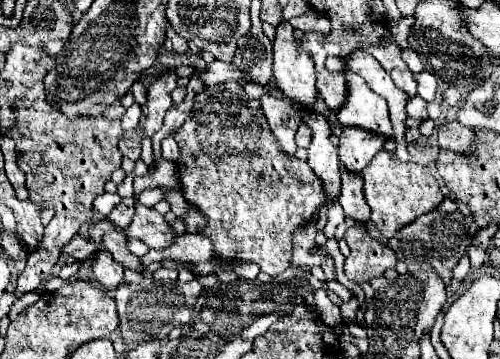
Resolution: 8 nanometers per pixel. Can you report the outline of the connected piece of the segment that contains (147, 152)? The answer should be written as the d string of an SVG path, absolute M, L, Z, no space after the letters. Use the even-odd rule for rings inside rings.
M175 68L167 70L161 78L157 78L155 82L151 82L151 86L147 88L147 102L145 102L145 106L141 106L143 114L141 114L139 126L143 126L143 130L145 130L141 158L145 160L145 164L149 168L153 168L153 146L151 146L151 138L163 126L165 114L173 106L171 90L177 88L177 80L179 80L179 76L175 74Z

